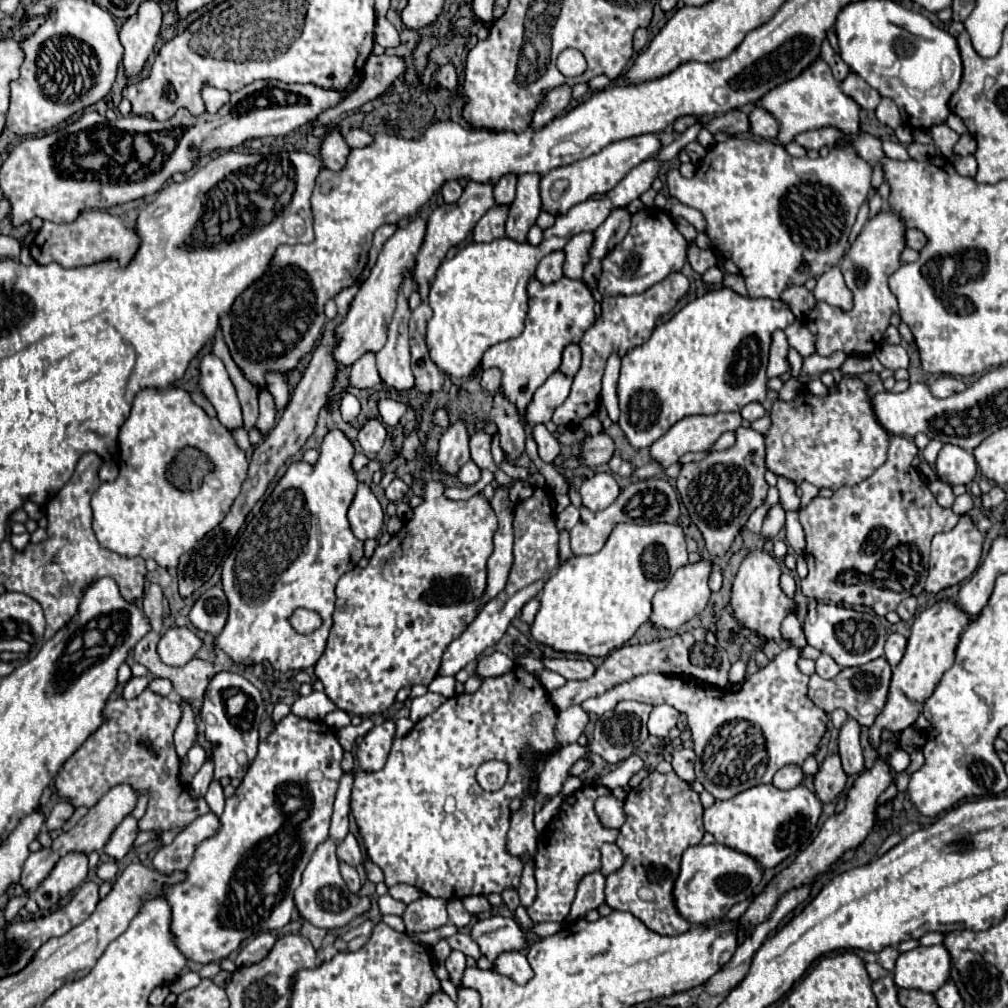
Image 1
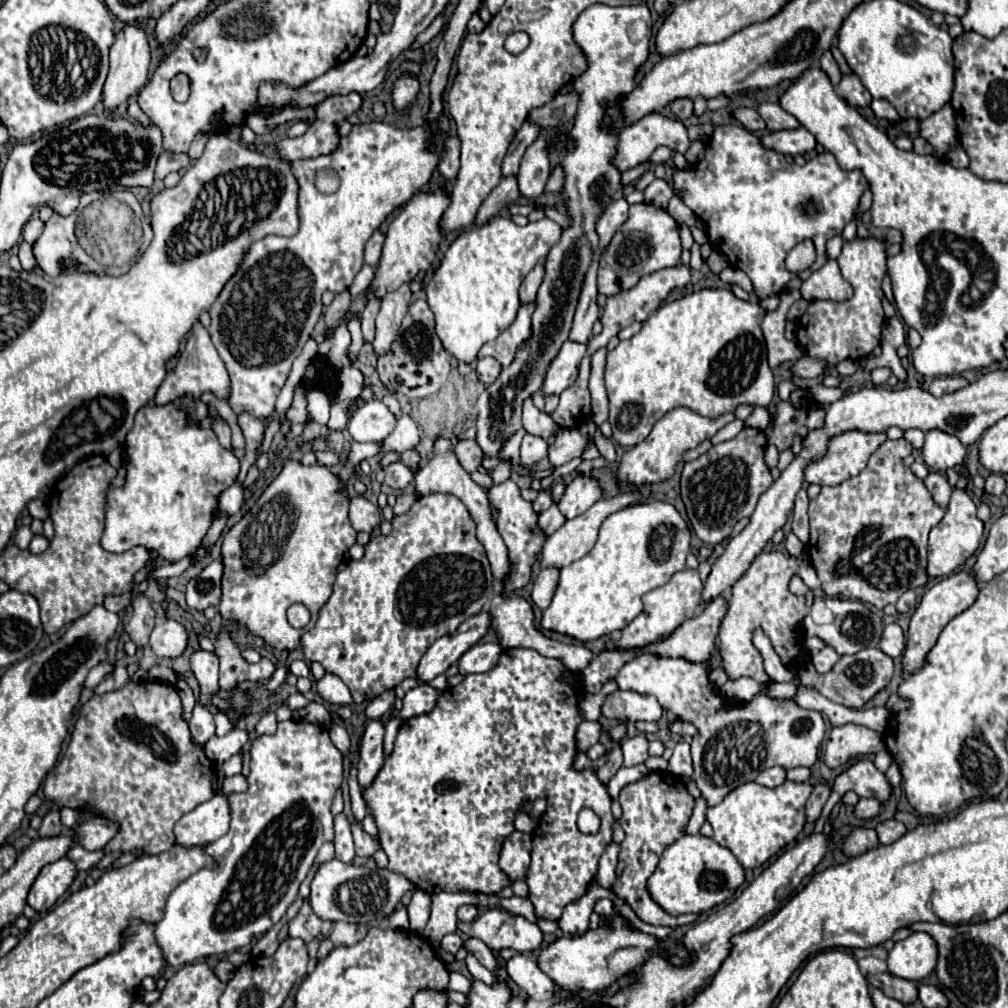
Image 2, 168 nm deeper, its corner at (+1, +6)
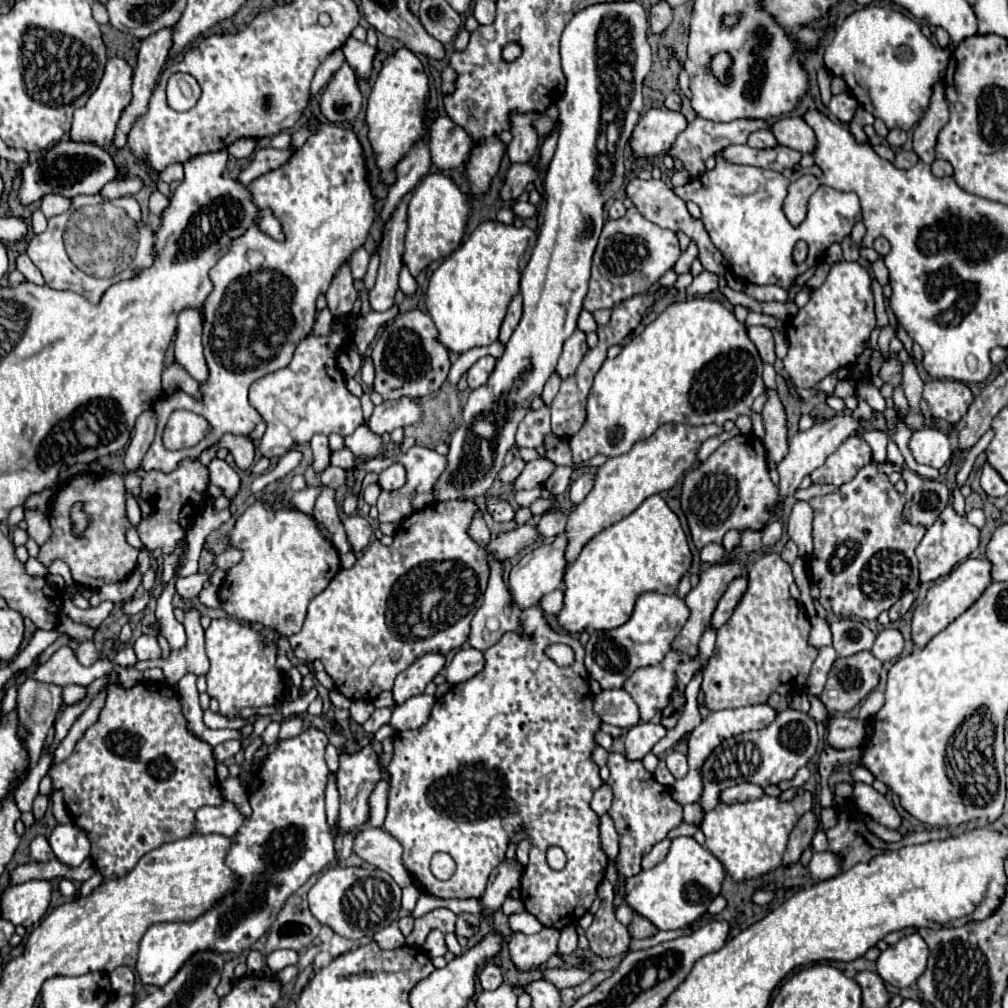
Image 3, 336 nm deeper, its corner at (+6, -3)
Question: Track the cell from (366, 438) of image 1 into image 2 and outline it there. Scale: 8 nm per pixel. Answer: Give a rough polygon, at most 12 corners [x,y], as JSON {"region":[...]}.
{"region":[[370,399],[348,421],[354,441],[382,441],[394,413]]}

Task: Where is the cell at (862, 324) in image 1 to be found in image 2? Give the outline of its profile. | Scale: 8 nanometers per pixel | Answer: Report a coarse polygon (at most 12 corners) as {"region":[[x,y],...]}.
{"region":[[854,239],[836,259],[854,289],[814,299],[796,327],[828,371],[880,345],[886,247]]}

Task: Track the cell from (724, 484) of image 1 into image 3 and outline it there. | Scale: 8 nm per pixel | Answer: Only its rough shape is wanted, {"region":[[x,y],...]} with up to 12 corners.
{"region":[[755,434],[723,442],[681,488],[701,550],[759,528],[777,498]]}

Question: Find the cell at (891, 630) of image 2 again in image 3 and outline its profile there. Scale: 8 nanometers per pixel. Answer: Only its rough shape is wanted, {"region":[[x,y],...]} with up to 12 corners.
{"region":[[895,628],[877,634],[871,654],[881,662],[895,660],[903,650],[903,636]]}

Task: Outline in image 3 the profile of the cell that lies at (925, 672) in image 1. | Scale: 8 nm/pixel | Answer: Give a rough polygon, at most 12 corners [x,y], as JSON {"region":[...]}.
{"region":[[967,558],[929,588],[911,618],[923,648],[991,584],[991,564]]}

